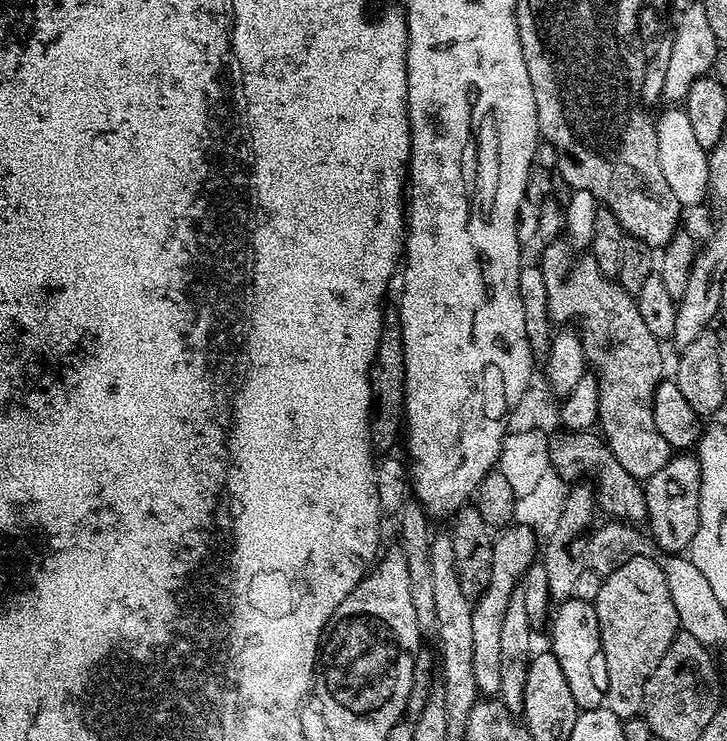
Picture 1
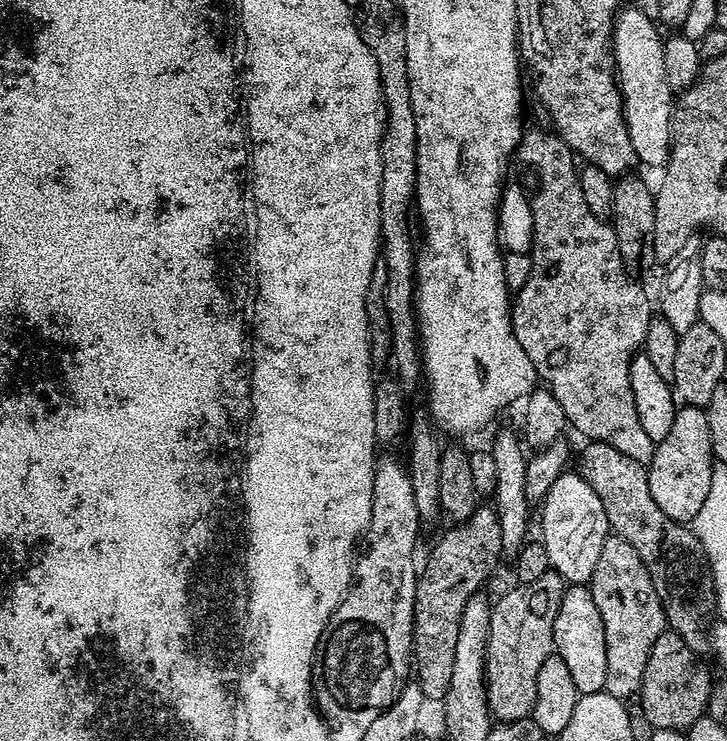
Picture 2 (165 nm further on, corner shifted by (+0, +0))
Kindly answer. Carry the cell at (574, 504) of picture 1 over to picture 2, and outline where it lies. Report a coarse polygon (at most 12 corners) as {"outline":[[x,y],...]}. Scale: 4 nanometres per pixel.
{"outline":[[549,570],[492,604],[489,713],[531,713],[566,583]]}

